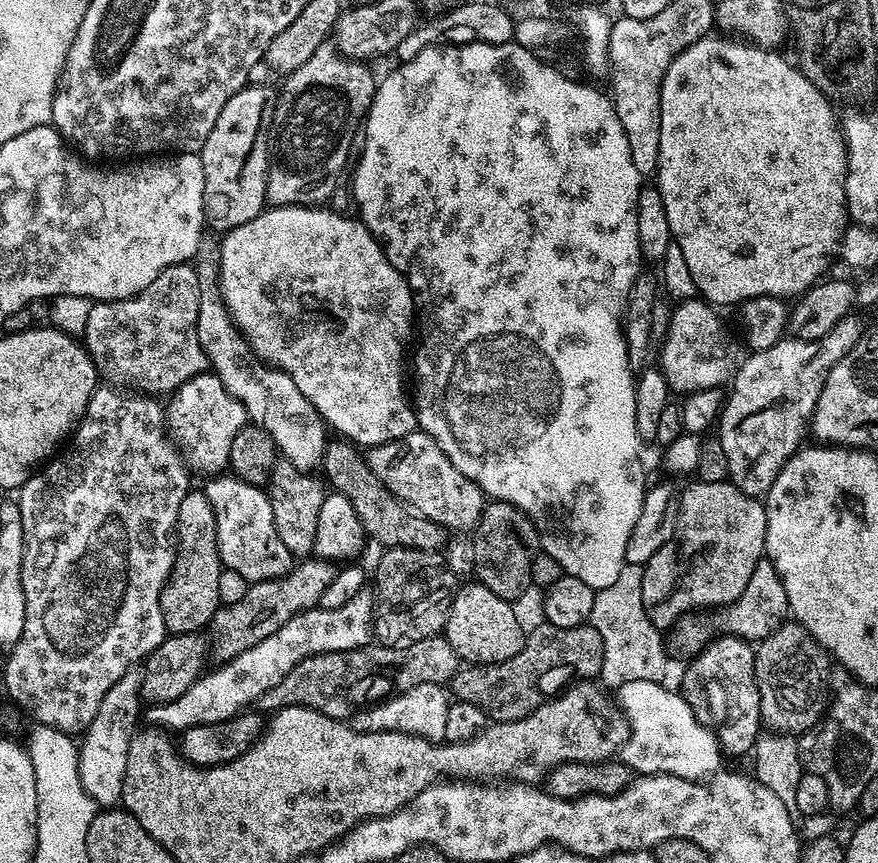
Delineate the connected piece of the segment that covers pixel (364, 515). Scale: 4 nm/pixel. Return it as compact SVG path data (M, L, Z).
M343 439L329 443L324 449L322 472L328 475L327 483L335 491L340 492L346 498L350 498L350 506L358 513L358 522L362 522L365 537L369 541L377 540L389 548L417 548L427 552L435 552L443 549L446 530L438 522L421 516L419 512L413 512L408 505L401 502L397 496L390 494L378 478L374 478L374 470L370 470L365 453L357 445Z

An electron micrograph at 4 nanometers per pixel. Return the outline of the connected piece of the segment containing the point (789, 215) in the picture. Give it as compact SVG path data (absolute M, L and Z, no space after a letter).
M709 34L703 40L694 42L688 49L682 50L670 62L664 81L661 82L661 137L654 185L662 194L662 203L666 208L672 235L671 243L682 250L697 293L713 306L740 306L745 300L759 296L796 298L807 292L827 273L824 271L827 270L832 255L835 257L839 253L844 231L850 224L844 193L848 173L848 147L844 144L842 124L839 119L836 121L836 112L832 109L835 108L833 101L818 91L793 61L791 64L790 61L783 60L777 51L749 46L732 38L715 35Z

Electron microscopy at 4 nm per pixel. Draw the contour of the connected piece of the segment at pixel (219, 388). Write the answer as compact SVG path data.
M214 374L190 378L190 382L171 393L169 400L172 401L166 404L166 432L185 465L193 473L201 472L204 478L223 473L228 468L230 442L234 442L234 434L249 423L242 402L229 394Z

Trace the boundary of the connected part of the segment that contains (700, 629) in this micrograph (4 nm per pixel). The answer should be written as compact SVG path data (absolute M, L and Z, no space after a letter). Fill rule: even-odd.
M767 558L760 560L758 566L754 566L754 574L750 574L750 582L746 582L746 590L742 590L742 594L738 594L738 598L732 604L723 605L711 613L713 632L704 625L704 620L700 616L703 615L685 614L672 625L666 636L666 648L669 653L677 652L678 655L684 656L683 658L697 656L700 649L713 639L714 633L737 636L749 642L766 639L790 616L786 590L782 586L782 578L778 578L778 570L774 570Z

